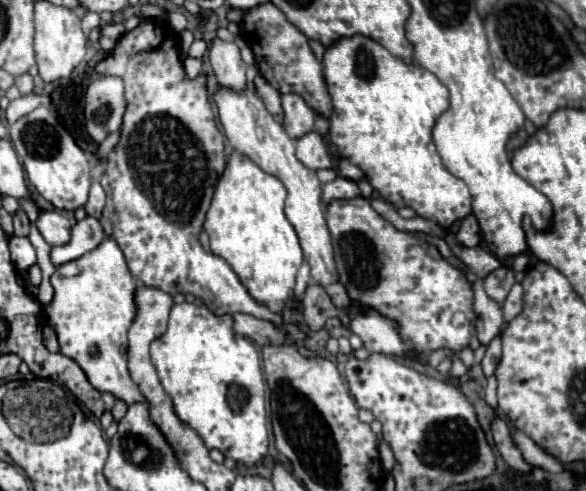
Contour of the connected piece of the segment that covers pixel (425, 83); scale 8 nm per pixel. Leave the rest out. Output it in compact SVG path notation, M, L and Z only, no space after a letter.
M364 35L340 37L336 43L328 45L322 65L334 105L330 117L330 141L338 147L338 153L366 171L370 185L394 205L412 207L420 217L436 221L442 227L452 227L458 219L470 215L472 199L466 183L442 165L432 141L432 127L448 109L448 89L438 81L438 77L418 63L396 59L388 49Z

